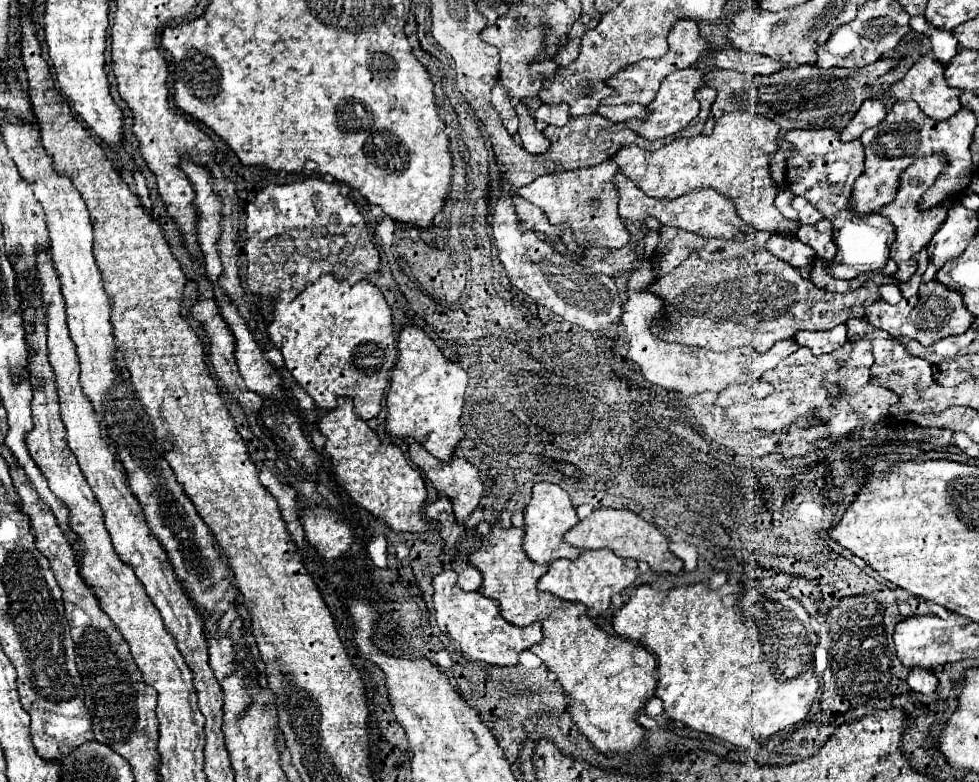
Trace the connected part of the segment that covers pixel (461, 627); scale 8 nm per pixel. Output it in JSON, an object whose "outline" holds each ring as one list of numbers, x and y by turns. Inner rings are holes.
{"outline":[[452,569,438,573,432,579,432,587,438,627,460,645,462,655,468,661,484,661,500,667,516,665,520,651,530,649,542,641,542,627,538,623,528,627,514,627,512,623,504,621,498,611,498,603,494,603,490,597,484,597,480,591,462,591,456,585,456,573]]}

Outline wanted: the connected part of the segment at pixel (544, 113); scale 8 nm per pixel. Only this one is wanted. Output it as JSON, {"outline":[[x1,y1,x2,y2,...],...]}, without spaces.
{"outline":[[560,103,560,105,540,105,540,109,536,111,534,119,542,121,542,123,548,123,548,125,562,127,570,119,568,105,564,105,564,103]]}

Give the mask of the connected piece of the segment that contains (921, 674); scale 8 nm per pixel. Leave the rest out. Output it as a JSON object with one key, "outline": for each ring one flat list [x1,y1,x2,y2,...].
{"outline":[[912,669,908,675,908,685,912,691,922,695,934,695,938,689,938,679,928,669]]}

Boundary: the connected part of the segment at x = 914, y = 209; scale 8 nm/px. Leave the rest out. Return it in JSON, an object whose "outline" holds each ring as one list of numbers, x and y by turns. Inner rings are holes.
{"outline":[[928,155,928,157,920,157,916,159,902,175,902,183,900,183,900,189,898,189,898,195,894,199,894,203,886,205,884,209,880,209,882,215,886,215,892,225,896,227,896,239,892,243,892,249,890,249,890,255,892,259,896,259,898,263,900,261,906,261,908,257,914,257,920,249,924,249,932,235,940,229,940,225,946,221,948,217,948,211,952,209,952,205,956,205,956,197,948,197,944,199,942,203,930,207,930,209,920,209,920,197,926,193,926,189,930,189,934,183,936,183,936,177,944,171,944,165,946,161,936,161,936,155]]}

